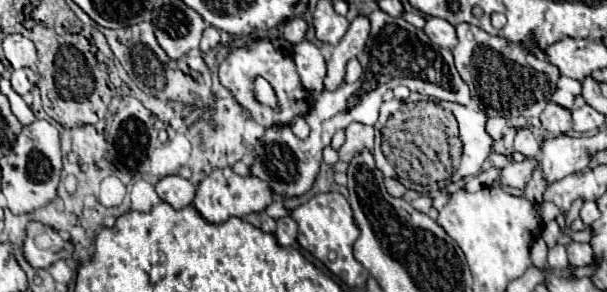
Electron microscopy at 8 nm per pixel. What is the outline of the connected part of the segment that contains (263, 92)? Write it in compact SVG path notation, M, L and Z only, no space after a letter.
M256 77L256 79L254 79L254 97L256 97L256 101L262 103L262 105L272 107L272 109L278 109L278 99L276 99L276 95L274 95L274 89L272 89L272 85L270 85L266 79L262 79L262 77Z

